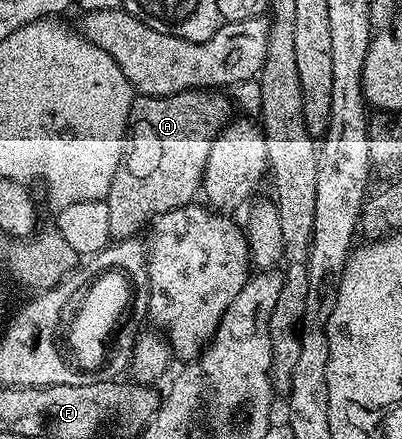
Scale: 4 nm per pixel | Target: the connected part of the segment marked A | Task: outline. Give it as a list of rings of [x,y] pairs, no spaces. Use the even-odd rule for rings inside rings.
[[[194,90],[174,96],[141,96],[134,99],[133,109],[129,111],[125,153],[121,155],[113,185],[105,199],[109,210],[110,234],[114,241],[136,237],[137,231],[141,227],[144,229],[156,216],[176,208],[184,208],[186,204],[198,199],[213,140],[230,119],[230,101],[221,95],[217,90]]]

